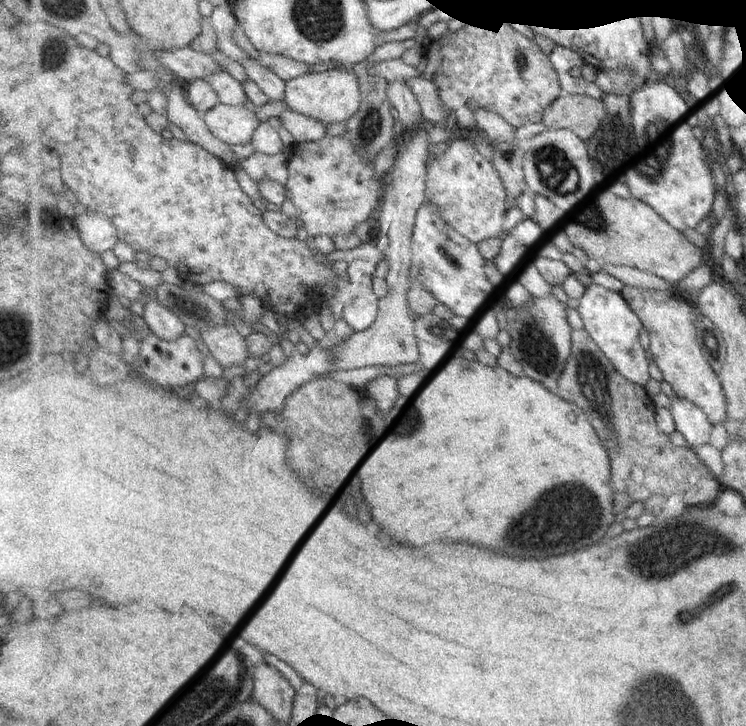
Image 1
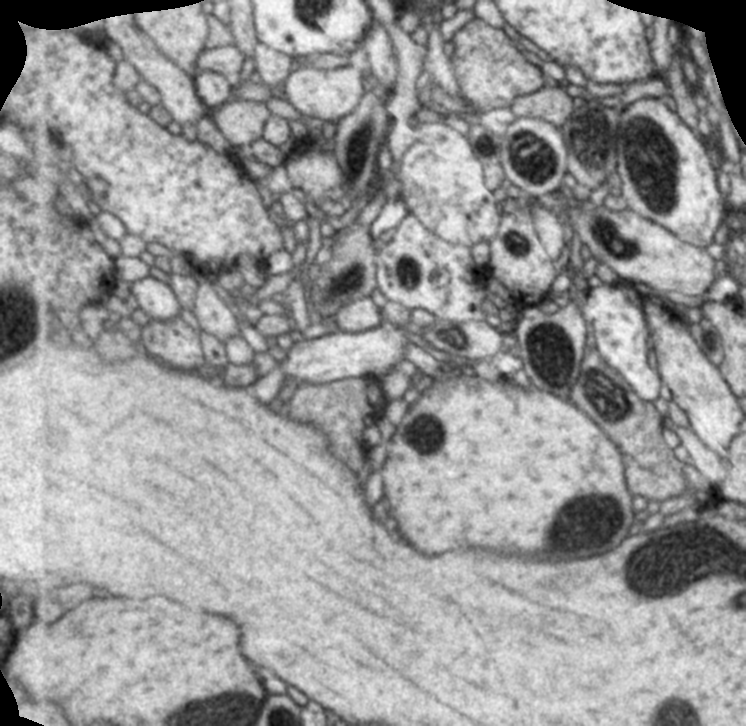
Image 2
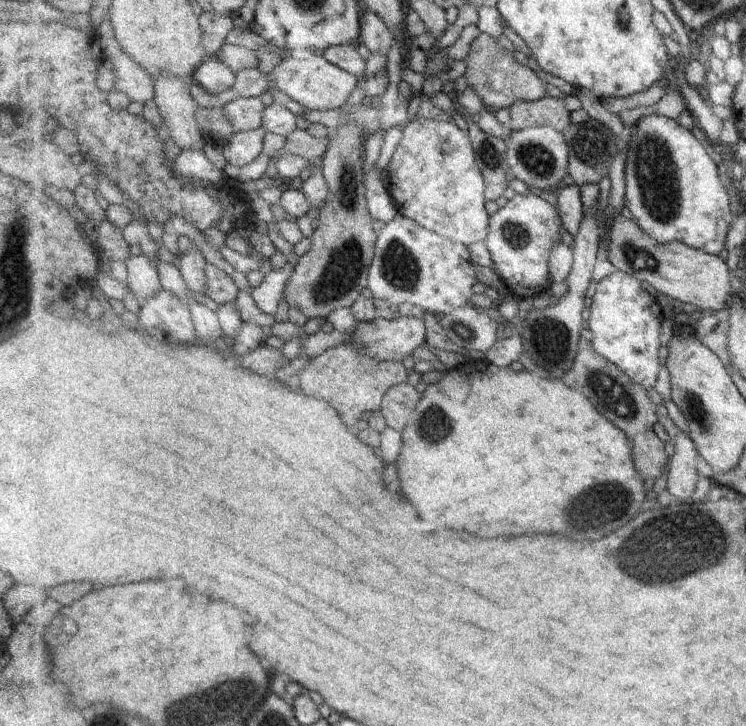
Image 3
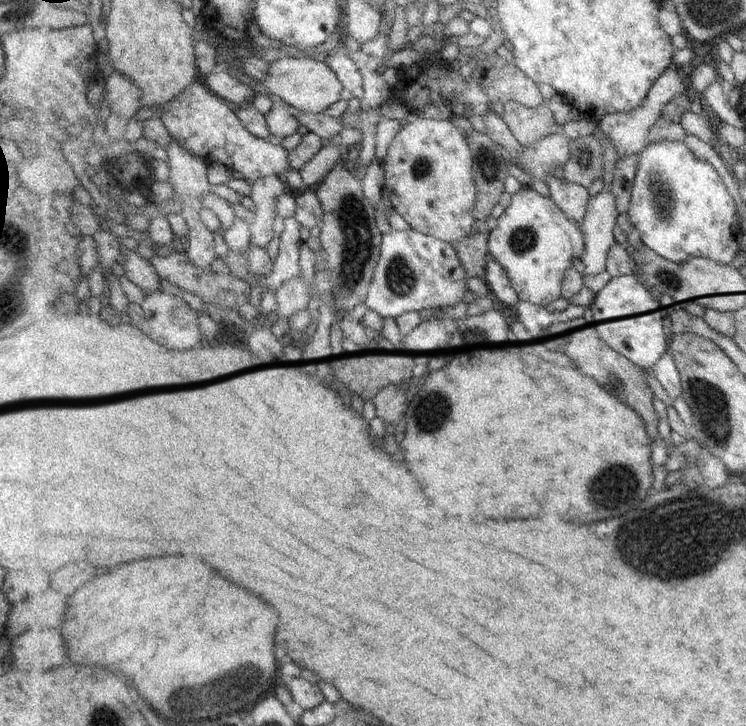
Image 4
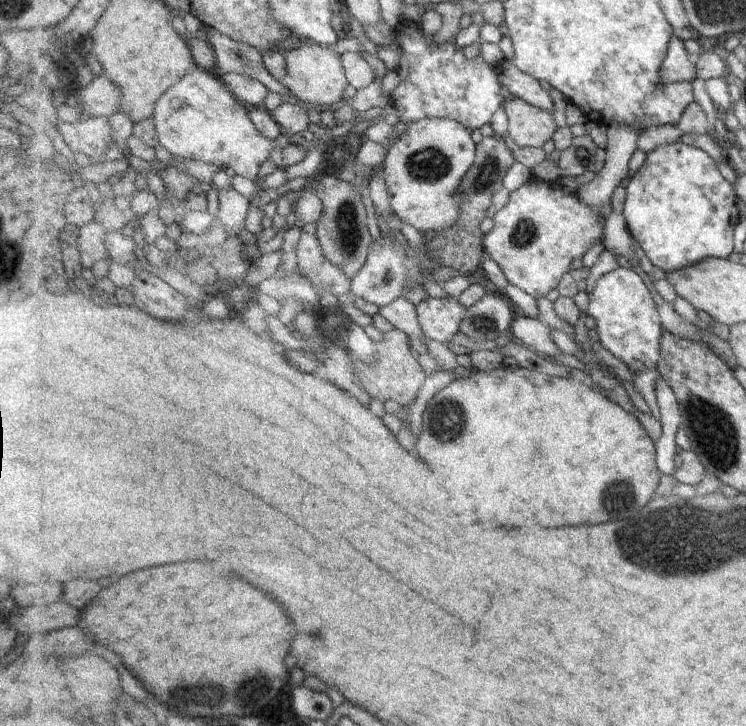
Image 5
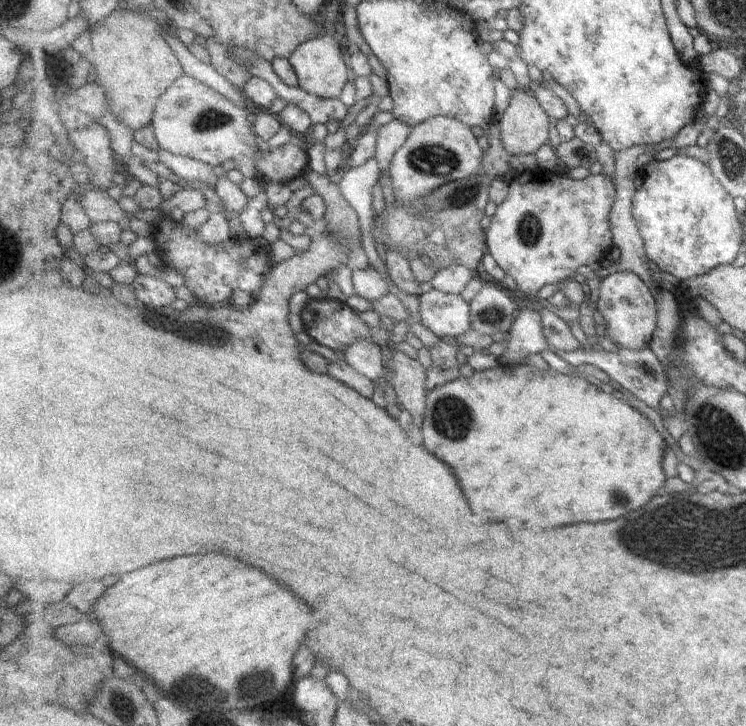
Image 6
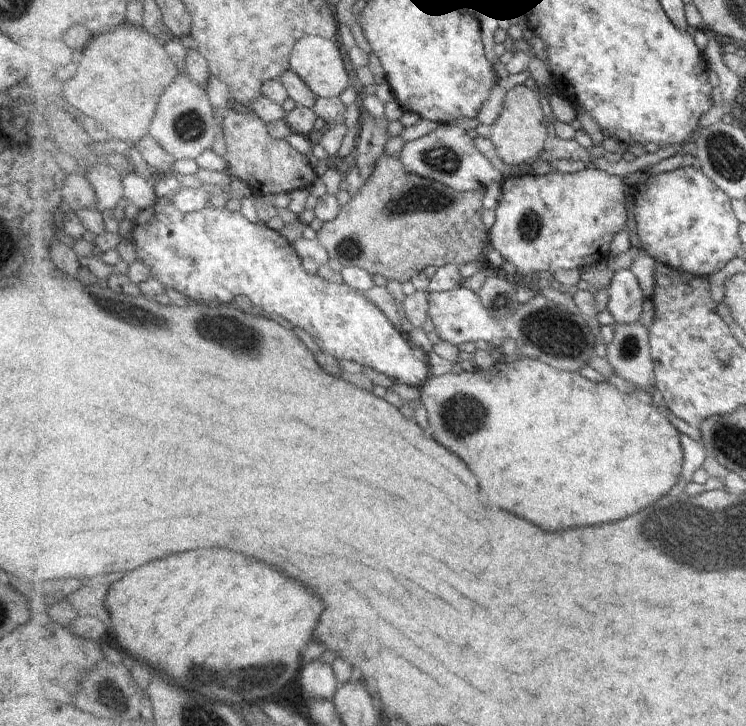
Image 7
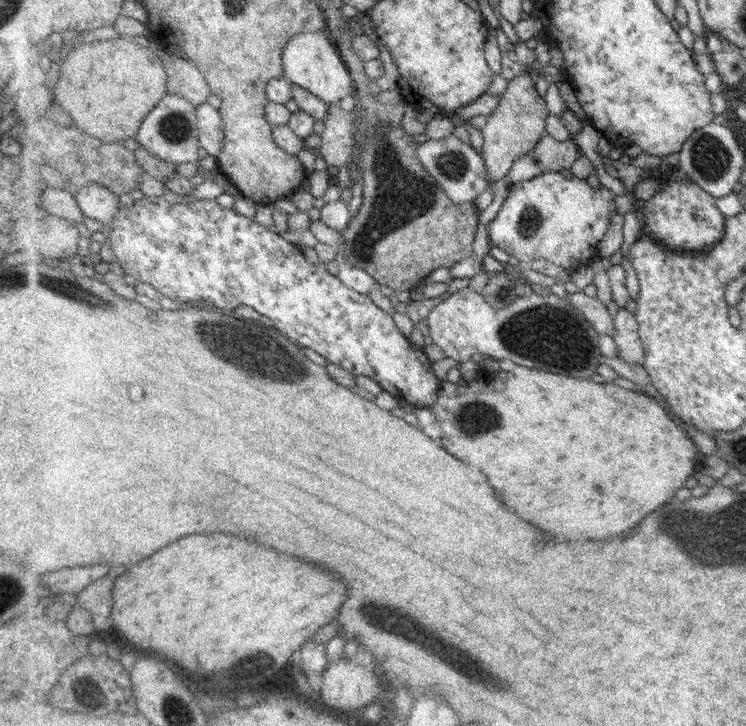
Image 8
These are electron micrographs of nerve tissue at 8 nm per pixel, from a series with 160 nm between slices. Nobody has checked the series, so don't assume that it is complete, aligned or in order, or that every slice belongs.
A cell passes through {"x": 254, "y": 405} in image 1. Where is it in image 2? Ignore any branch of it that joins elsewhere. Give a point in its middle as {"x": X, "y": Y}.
{"x": 372, "y": 354}

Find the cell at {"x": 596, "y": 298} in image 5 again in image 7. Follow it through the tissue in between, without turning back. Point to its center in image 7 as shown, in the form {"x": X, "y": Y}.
{"x": 626, "y": 301}

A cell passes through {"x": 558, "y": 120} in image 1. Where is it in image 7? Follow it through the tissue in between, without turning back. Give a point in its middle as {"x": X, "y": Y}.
{"x": 520, "y": 132}

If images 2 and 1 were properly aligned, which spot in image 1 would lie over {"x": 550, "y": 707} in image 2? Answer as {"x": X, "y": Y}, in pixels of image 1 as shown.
{"x": 542, "y": 689}

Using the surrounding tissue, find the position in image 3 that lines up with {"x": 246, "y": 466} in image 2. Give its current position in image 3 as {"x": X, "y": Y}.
{"x": 241, "y": 460}

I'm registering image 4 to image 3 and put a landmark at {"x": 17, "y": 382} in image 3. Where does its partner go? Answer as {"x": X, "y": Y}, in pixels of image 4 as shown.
{"x": 20, "y": 391}

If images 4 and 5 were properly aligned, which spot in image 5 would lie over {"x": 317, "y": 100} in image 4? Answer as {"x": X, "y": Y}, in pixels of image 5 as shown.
{"x": 323, "y": 96}

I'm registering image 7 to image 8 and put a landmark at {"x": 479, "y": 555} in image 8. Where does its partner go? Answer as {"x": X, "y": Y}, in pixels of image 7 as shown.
{"x": 477, "y": 546}

